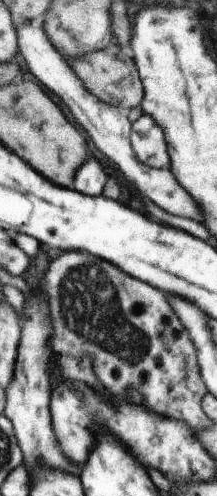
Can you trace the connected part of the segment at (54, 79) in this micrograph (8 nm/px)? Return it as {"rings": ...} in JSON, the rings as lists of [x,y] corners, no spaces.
{"rings":[[[18,20],[16,25],[18,26],[16,31],[19,35],[20,54],[26,62],[29,75],[39,78],[39,82],[42,82],[47,90],[51,90],[64,106],[67,106],[67,110],[71,112],[75,122],[90,135],[93,146],[105,158],[109,158],[110,162],[113,162],[116,170],[131,185],[134,185],[134,188],[139,188],[138,192],[141,192],[147,200],[151,200],[153,204],[157,204],[161,210],[165,210],[167,214],[173,214],[173,216],[181,216],[181,218],[201,222],[199,206],[193,204],[189,194],[173,180],[173,175],[169,170],[151,170],[146,164],[140,163],[136,159],[129,142],[130,123],[127,120],[126,112],[101,102],[82,87],[81,81],[76,78],[71,68],[54,48],[54,45],[49,42],[39,22]]]}

